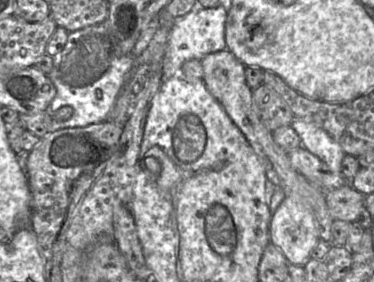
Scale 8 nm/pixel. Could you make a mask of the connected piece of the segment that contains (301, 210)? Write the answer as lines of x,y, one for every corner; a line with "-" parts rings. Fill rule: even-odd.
286,195
272,214
269,240
284,254
289,264
302,266
319,240
316,221
300,196

